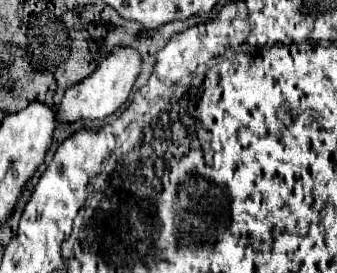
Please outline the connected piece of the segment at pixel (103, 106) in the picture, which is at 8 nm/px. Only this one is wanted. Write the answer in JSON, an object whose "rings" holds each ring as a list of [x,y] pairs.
{"rings":[[[120,45],[116,51],[110,51],[98,63],[98,67],[94,69],[92,75],[88,75],[84,81],[72,85],[66,91],[66,95],[60,103],[58,121],[72,123],[78,119],[106,119],[108,115],[116,113],[128,101],[128,97],[134,89],[134,83],[140,77],[140,69],[142,69],[142,57],[136,49]]]}

